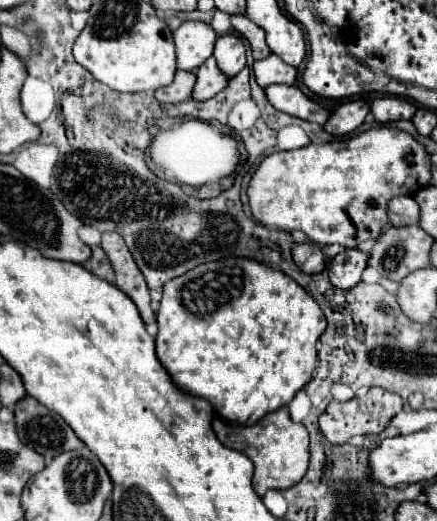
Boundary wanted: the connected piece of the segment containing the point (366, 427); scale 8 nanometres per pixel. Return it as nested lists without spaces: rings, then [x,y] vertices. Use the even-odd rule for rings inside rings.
[[[380,387],[369,388],[366,395],[355,396],[346,402],[331,402],[318,419],[318,424],[323,436],[331,444],[345,444],[357,434],[379,434],[387,428],[389,420],[403,408],[401,396],[393,394]]]

